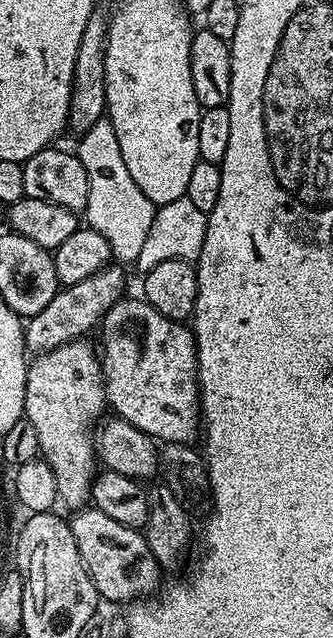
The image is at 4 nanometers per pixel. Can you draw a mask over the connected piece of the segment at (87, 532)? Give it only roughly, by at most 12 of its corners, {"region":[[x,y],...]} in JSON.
{"region":[[94,507],[71,532],[102,600],[154,592],[161,568],[138,528]]}

